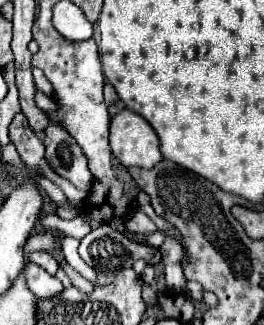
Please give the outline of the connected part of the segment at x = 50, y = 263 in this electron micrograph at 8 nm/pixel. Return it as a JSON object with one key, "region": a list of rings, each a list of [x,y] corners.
{"region":[[[33,252],[33,254],[29,256],[29,260],[31,260],[33,264],[37,264],[37,266],[41,266],[43,270],[47,270],[49,274],[55,274],[55,272],[59,270],[57,258],[51,256],[49,252]]]}

